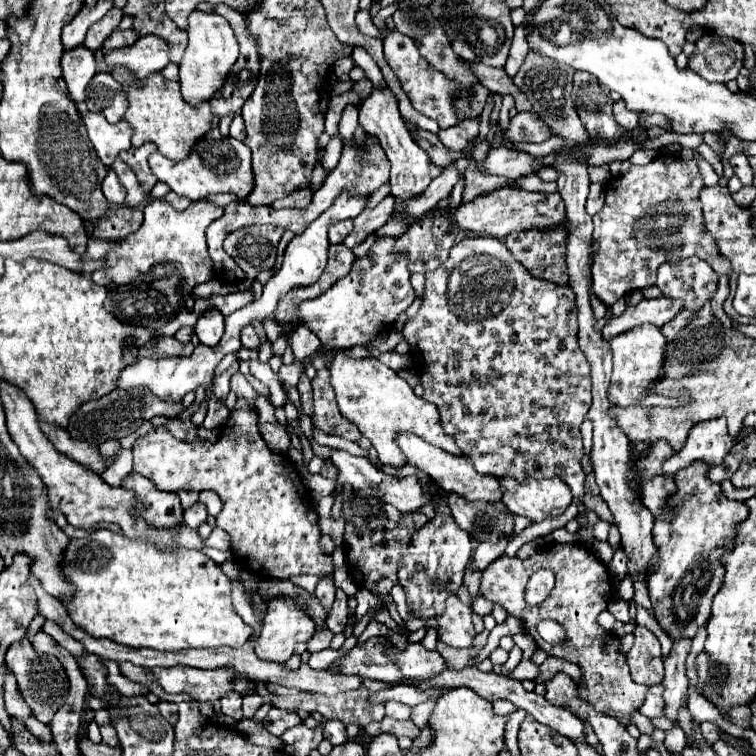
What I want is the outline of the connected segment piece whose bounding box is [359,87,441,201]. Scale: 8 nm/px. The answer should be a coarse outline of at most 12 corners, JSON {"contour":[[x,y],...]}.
{"contour":[[389,89],[359,109],[391,161],[391,193],[421,195],[441,169],[411,139]]}

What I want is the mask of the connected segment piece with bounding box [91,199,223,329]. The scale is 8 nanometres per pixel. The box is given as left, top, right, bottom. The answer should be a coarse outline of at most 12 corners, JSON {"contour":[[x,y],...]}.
{"contour":[[145,207],[91,275],[121,323],[159,329],[213,279],[221,207]]}

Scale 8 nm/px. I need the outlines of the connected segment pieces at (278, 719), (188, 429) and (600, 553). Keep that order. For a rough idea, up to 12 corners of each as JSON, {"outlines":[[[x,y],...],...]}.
{"outlines":[[[271,709],[263,727],[273,735],[301,725],[301,717],[291,711]],[[179,417],[165,425],[173,437],[193,441],[197,427]],[[593,538],[593,550],[607,564],[613,549],[607,541]]]}

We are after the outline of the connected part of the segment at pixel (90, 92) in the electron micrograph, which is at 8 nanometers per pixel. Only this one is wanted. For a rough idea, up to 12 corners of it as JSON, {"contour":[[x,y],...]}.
{"contour":[[109,73],[87,85],[89,111],[109,123],[121,121],[129,105],[125,89]]}

